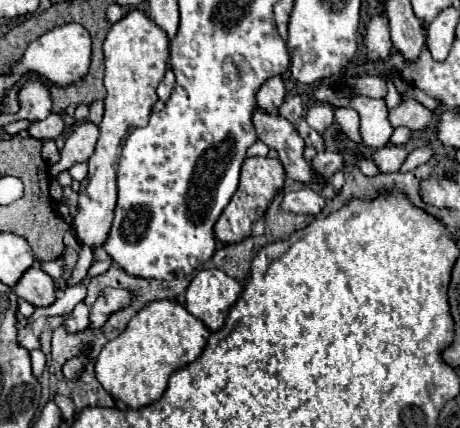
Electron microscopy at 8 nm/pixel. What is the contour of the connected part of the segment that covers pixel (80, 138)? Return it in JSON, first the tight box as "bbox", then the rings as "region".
{"bbox":[50,122,98,178],"region":[[[82,122],[68,138],[66,138],[66,144],[62,148],[62,158],[58,164],[54,164],[50,168],[50,174],[52,178],[58,176],[62,170],[68,170],[72,164],[76,162],[88,162],[88,158],[92,156],[94,152],[94,146],[96,146],[96,140],[98,140],[98,126],[92,124],[92,122]]]}

